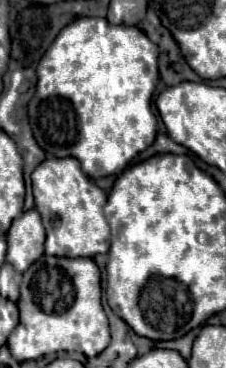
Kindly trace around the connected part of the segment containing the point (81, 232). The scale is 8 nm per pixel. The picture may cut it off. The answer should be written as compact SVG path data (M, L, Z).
M74 157L66 159L46 159L42 161L36 171L32 173L32 191L36 199L36 211L42 215L42 223L46 229L46 253L56 257L94 257L98 253L108 253L110 249L110 225L104 217L104 205L106 205L106 193L94 185L92 179L88 179L80 163Z

